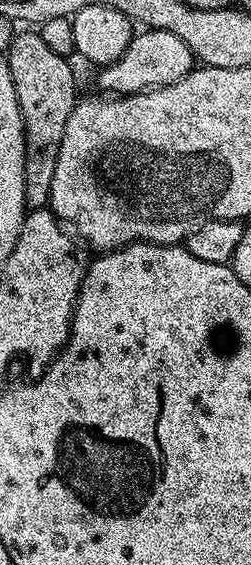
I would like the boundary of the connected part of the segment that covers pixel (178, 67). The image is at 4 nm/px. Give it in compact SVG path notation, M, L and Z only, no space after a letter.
M143 29L132 36L129 47L111 65L98 70L100 90L111 95L142 93L148 89L159 89L169 83L177 83L186 73L196 68L195 56L185 47L182 39L169 31Z

